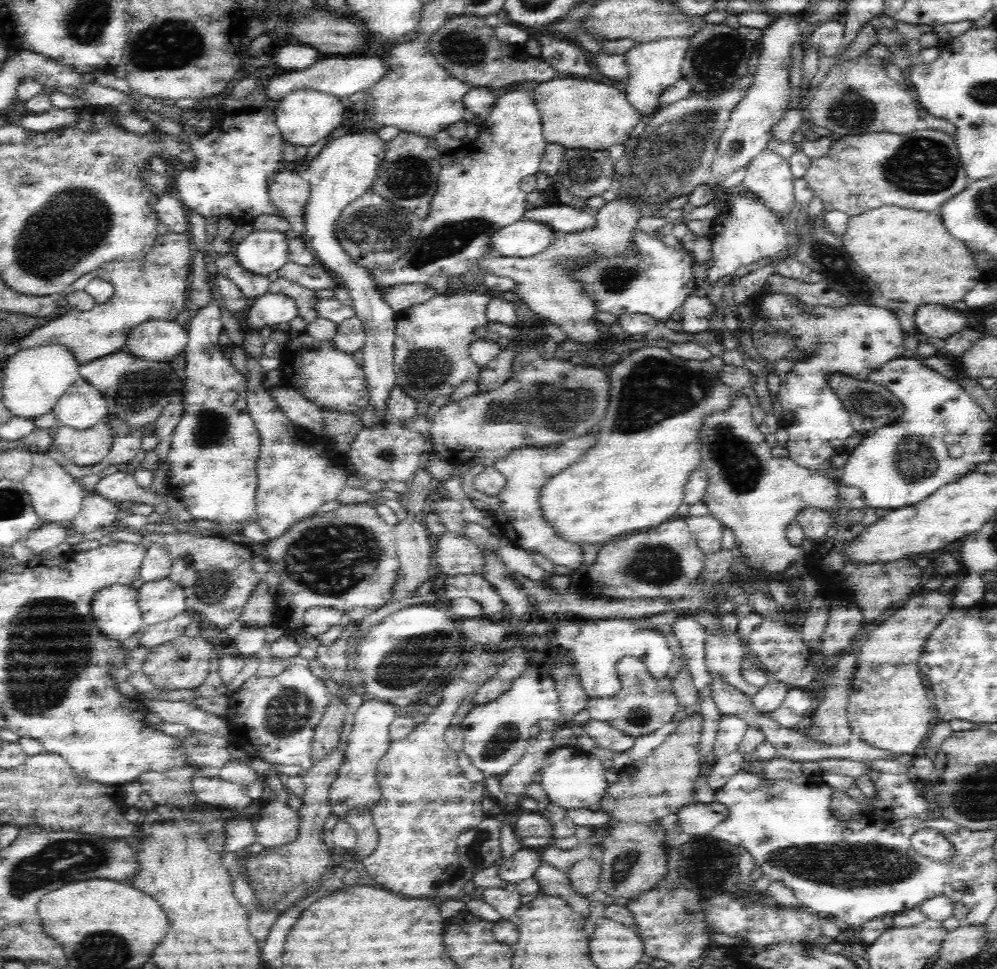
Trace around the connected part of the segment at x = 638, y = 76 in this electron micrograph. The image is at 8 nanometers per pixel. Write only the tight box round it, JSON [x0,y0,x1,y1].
[623,37,692,115]

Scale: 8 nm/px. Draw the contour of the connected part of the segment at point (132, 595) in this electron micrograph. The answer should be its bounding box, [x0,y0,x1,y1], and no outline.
[91,584,144,642]

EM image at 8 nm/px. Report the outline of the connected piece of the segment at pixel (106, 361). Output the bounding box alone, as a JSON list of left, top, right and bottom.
[79,351,183,431]

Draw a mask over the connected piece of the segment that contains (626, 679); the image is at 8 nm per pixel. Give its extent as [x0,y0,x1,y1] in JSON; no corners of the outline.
[586,656,679,737]

